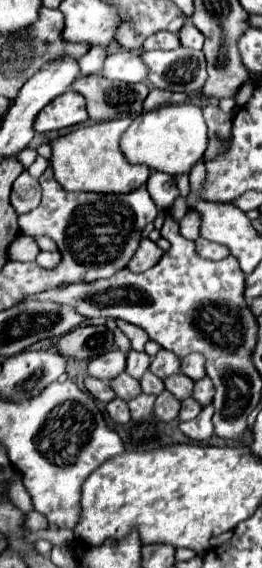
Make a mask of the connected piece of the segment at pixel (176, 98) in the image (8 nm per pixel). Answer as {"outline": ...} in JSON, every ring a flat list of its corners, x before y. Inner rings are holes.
{"outline":[[152,88,148,98,144,100,144,110,154,110,164,104,182,104,184,100,186,100,186,96,182,92,168,92,168,90]]}

